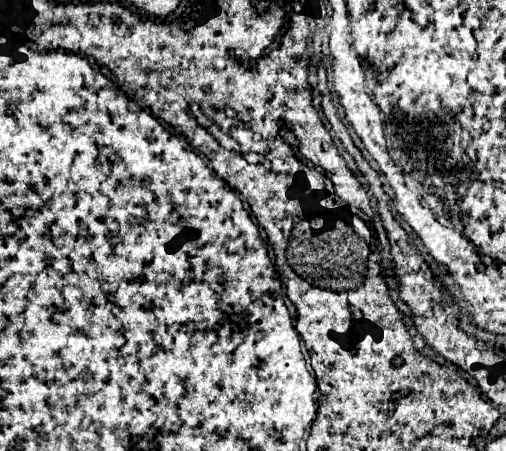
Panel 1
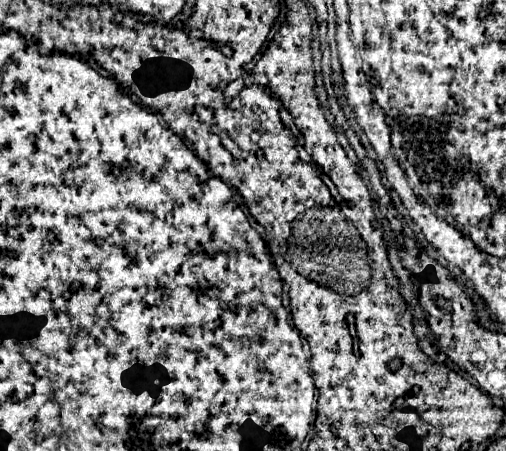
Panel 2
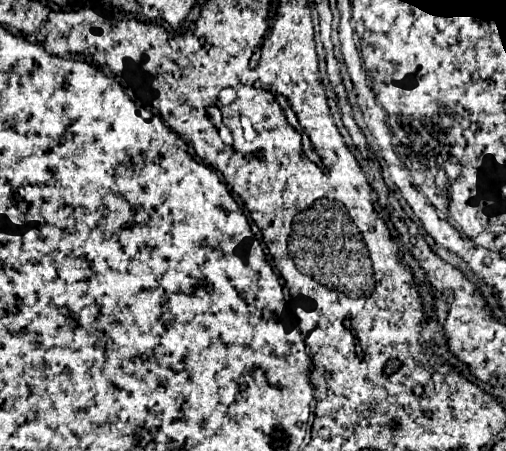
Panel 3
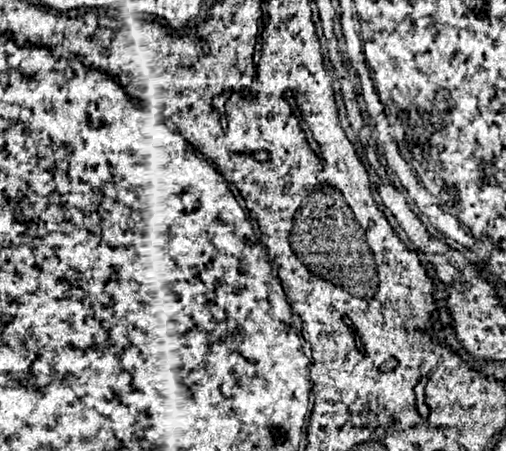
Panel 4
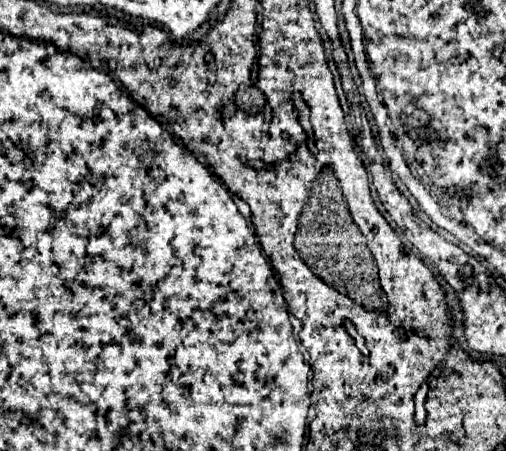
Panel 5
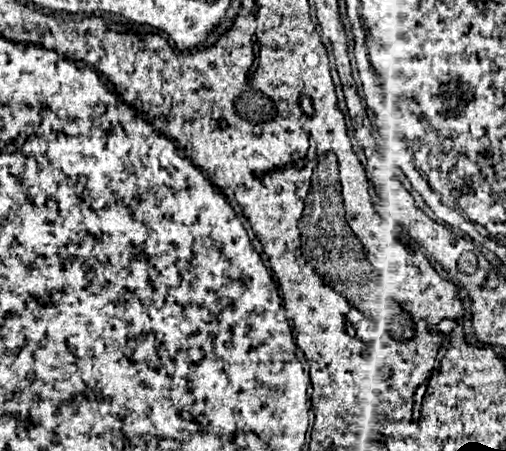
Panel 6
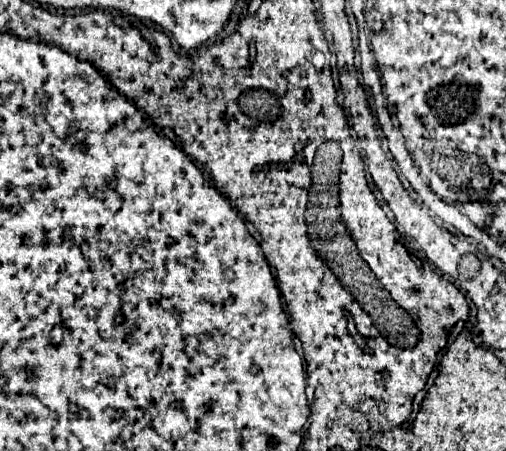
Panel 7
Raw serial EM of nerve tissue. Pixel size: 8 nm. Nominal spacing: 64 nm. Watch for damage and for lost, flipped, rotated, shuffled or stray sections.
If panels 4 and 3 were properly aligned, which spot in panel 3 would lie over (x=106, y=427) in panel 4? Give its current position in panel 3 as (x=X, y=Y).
(x=105, y=422)

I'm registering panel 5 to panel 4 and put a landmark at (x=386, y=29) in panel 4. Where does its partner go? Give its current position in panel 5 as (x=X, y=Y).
(x=387, y=34)

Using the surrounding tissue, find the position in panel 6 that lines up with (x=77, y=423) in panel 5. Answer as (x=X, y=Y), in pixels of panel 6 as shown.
(x=77, y=428)

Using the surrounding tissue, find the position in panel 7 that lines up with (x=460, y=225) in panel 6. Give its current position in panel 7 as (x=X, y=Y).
(x=460, y=230)

